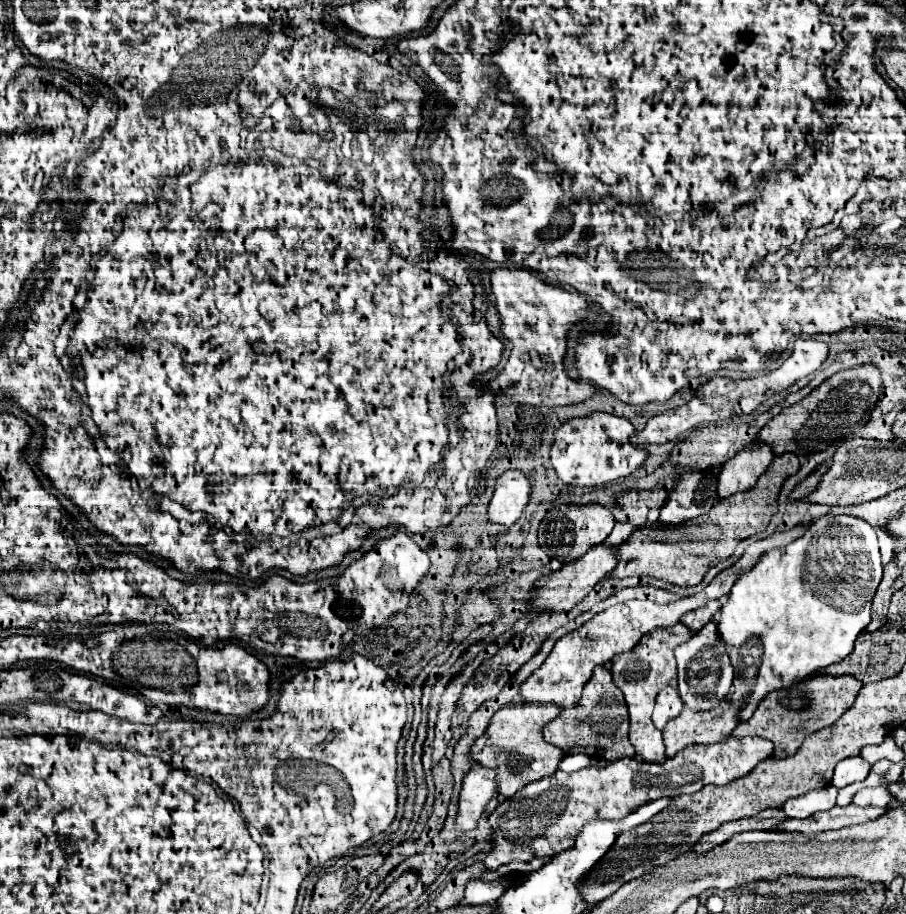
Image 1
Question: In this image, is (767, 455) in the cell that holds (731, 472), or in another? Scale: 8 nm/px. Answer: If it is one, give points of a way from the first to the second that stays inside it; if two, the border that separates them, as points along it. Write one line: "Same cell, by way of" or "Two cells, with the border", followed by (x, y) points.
Same cell, by way of (748, 461)

